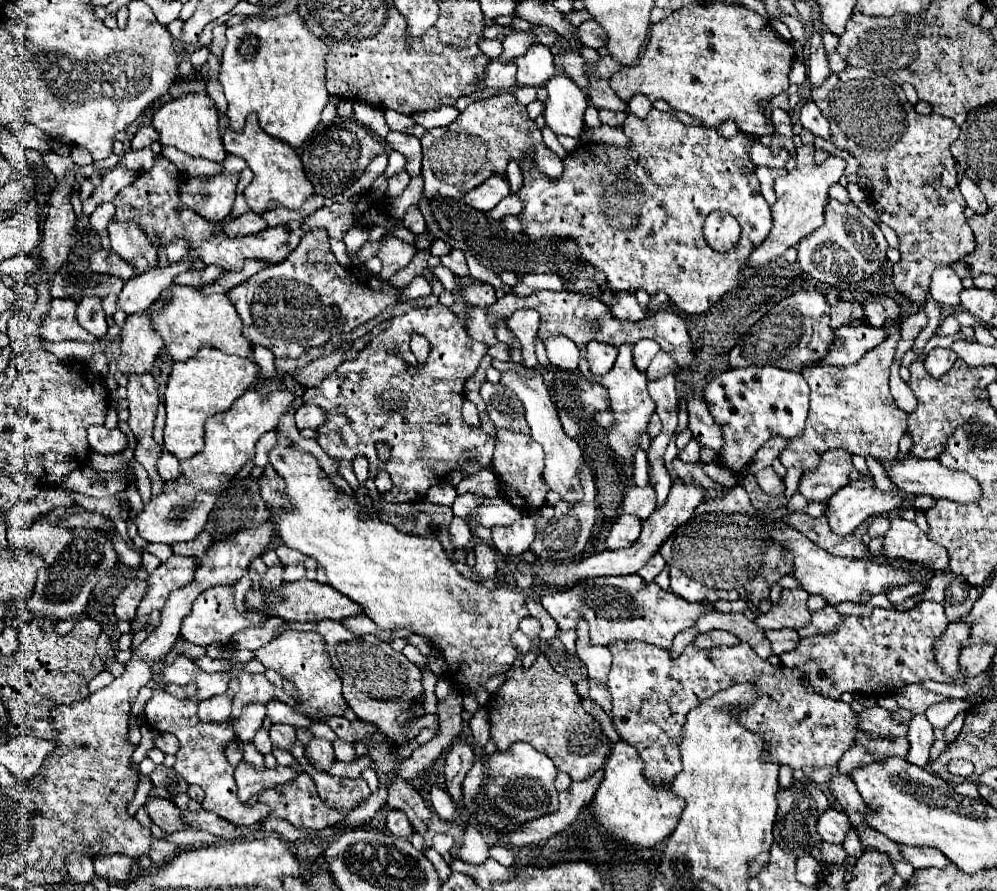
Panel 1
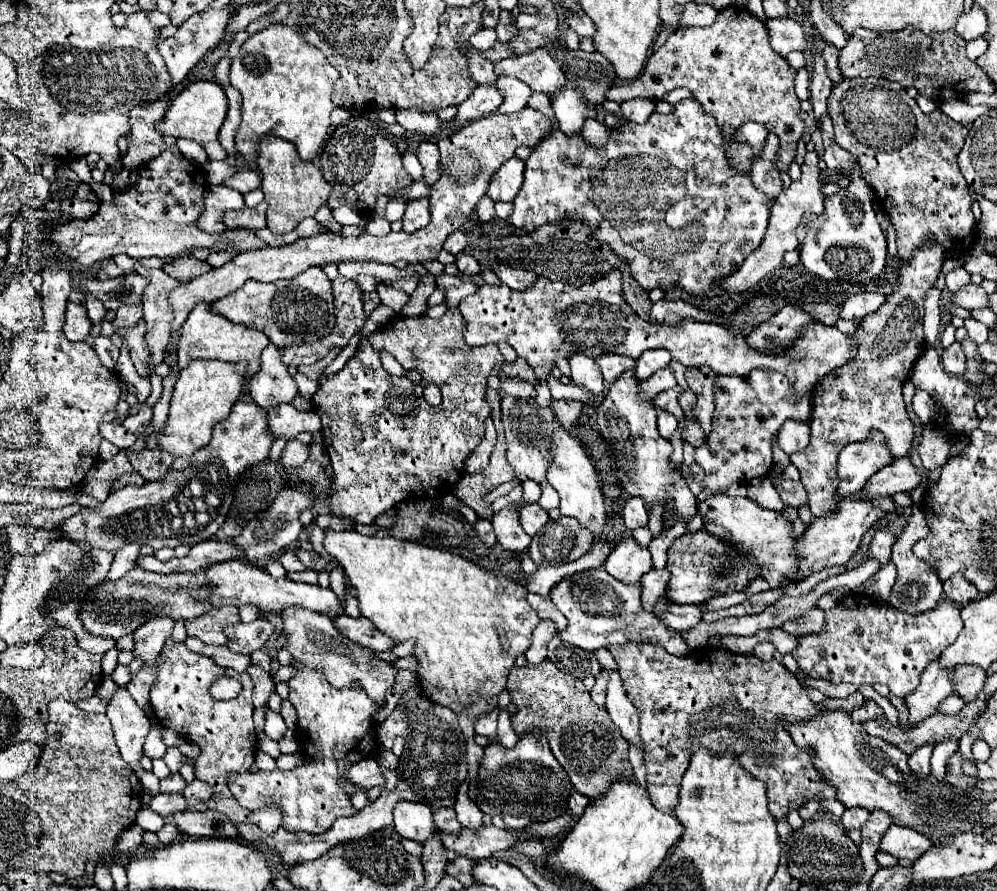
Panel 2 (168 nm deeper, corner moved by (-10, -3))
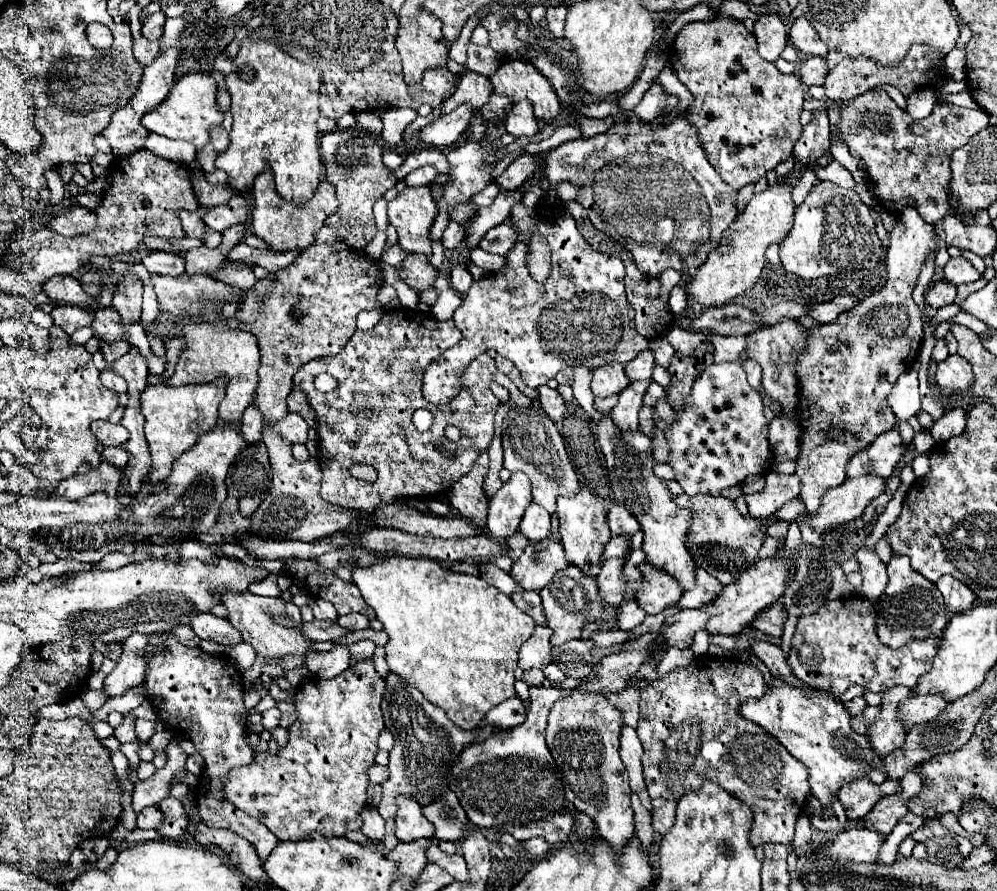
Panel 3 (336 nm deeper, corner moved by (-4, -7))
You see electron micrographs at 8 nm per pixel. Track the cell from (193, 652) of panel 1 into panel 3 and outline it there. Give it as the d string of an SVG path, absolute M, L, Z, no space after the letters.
M126 713L122 725L118 725L118 727L114 729L114 737L116 737L120 743L128 743L128 741L134 741L134 739L136 739L136 735L134 735L134 721L136 721L136 719Z

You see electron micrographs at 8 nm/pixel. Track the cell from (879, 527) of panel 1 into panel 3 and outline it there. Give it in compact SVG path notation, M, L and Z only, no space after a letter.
M860 547L856 551L856 559L860 565L860 575L864 579L858 593L862 593L870 601L876 601L888 583L886 565L880 561L880 557L876 555L874 549L866 549L866 547Z

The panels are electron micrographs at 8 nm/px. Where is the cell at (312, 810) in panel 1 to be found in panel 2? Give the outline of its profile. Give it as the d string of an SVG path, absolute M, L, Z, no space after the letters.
M296 661L292 665L298 669L298 675L288 681L290 703L298 713L296 731L308 765L300 765L292 771L274 769L236 773L228 787L236 801L249 810L276 805L282 811L282 827L286 831L318 835L328 831L338 817L352 817L356 813L350 795L338 783L338 775L344 775L344 781L348 781L348 769L352 763L376 755L378 741L374 715L382 709L382 705L372 701L360 683L334 689L320 671L312 671Z

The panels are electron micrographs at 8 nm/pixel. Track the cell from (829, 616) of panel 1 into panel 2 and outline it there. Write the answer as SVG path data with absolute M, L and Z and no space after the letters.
M810 609L808 615L802 615L798 619L792 619L782 625L782 631L790 635L808 635L808 633L820 633L824 627L824 611L822 609Z

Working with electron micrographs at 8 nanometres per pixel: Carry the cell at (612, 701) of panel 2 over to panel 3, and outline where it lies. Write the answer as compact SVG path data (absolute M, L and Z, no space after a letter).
M622 725L620 731L620 757L626 765L626 771L630 775L630 787L634 793L638 793L638 797L642 799L644 807L652 811L652 803L644 785L644 777L642 777L642 743L638 739L638 733L634 727Z

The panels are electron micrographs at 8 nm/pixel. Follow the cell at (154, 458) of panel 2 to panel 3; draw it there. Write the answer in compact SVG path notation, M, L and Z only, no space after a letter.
M106 447L102 453L102 459L106 459L108 463L116 465L118 469L126 469L128 461L130 461L130 453L126 453L122 447Z

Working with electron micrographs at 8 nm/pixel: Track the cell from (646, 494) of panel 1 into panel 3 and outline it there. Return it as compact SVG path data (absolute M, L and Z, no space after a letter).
M614 505L608 511L608 525L612 535L634 535L640 529L638 521L634 519L634 515L630 515L624 505Z

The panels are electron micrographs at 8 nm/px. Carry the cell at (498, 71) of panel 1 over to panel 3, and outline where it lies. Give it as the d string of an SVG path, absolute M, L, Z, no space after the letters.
M464 103L456 111L452 111L448 117L444 115L438 121L426 125L420 133L420 139L424 143L434 143L436 147L448 147L456 143L460 135L468 129L472 115L474 115L474 109Z

